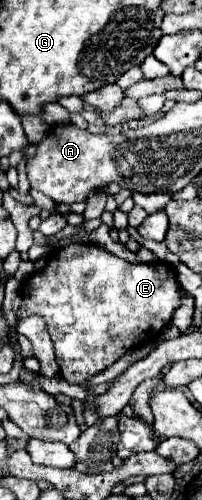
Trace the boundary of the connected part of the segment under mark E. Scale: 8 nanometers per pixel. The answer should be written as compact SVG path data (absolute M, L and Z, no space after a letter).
M71 243L57 249L43 271L37 271L23 285L23 303L17 315L41 315L49 327L49 335L55 345L55 357L61 367L61 375L69 383L85 383L95 373L113 365L129 347L155 341L161 329L171 321L173 311L179 307L185 291L177 283L175 269L167 263L129 263L99 245Z

